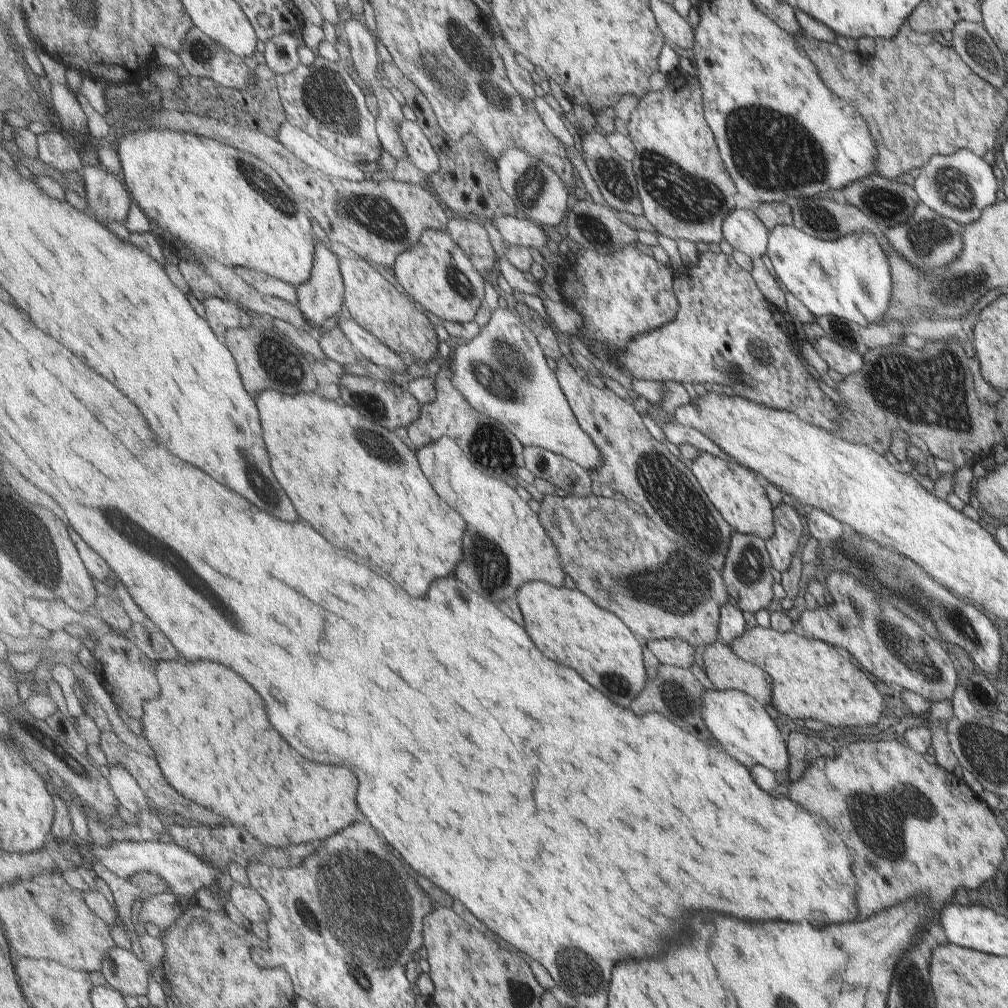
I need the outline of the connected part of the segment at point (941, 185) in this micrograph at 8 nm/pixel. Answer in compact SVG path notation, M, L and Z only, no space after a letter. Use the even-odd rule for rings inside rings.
M969 149L956 150L952 155L935 156L933 162L921 166L913 190L920 202L937 214L962 226L969 225L980 218L983 210L995 205L997 180L985 161Z

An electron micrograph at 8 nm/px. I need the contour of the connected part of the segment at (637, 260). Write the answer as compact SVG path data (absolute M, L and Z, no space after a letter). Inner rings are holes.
M635 245L628 246L623 253L609 256L582 248L574 266L559 270L559 280L562 286L562 300L575 307L586 320L581 336L585 336L587 340L604 342L616 352L616 356L622 353L628 342L636 336L667 325L675 318L678 311L678 302L671 288L669 270L665 265L657 264L651 256L641 252Z

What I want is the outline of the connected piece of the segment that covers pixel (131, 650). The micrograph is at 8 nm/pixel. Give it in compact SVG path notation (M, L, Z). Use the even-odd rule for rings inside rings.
M125 637L97 638L96 645L93 648L95 648L95 661L103 671L108 686L111 687L107 690L111 692L109 696L112 702L125 711L129 717L142 724L143 705L161 694L161 686L155 678L153 668L149 666L149 658Z

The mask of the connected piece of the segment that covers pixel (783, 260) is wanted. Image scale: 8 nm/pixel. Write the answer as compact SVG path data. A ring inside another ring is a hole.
M792 224L777 225L769 231L767 247L766 255L771 261L777 280L781 280L788 296L799 300L814 317L835 316L841 322L862 327L875 325L884 318L892 298L893 274L890 274L888 256L874 234L869 231L857 231L826 241L805 234Z

